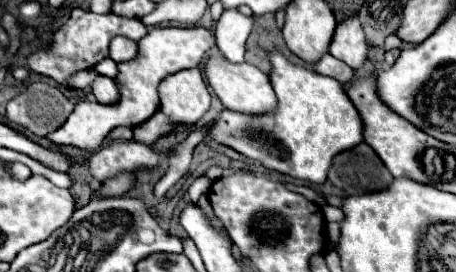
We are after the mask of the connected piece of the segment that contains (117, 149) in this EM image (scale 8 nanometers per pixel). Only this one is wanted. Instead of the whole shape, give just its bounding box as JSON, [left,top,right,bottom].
[88,142,158,180]

